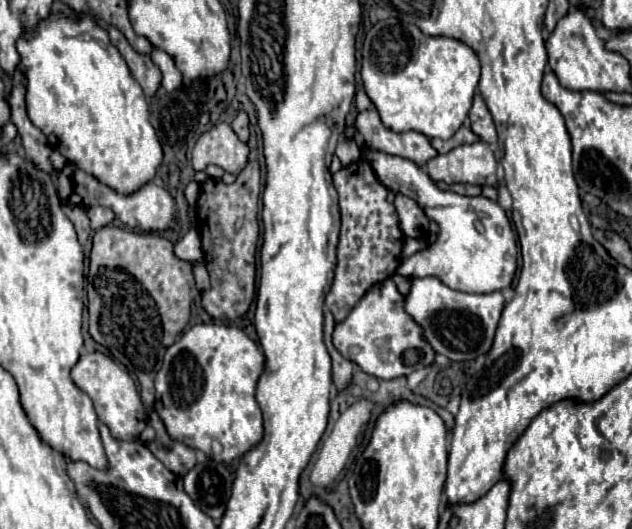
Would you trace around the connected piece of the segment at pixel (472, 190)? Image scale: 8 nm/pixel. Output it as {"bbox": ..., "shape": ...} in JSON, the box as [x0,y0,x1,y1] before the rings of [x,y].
{"bbox":[437,182,481,196],"shape":[[[439,182],[437,184],[441,190],[449,190],[449,192],[457,192],[457,194],[463,194],[463,196],[479,196],[481,194],[481,186],[473,186],[473,184],[443,184]]]}

